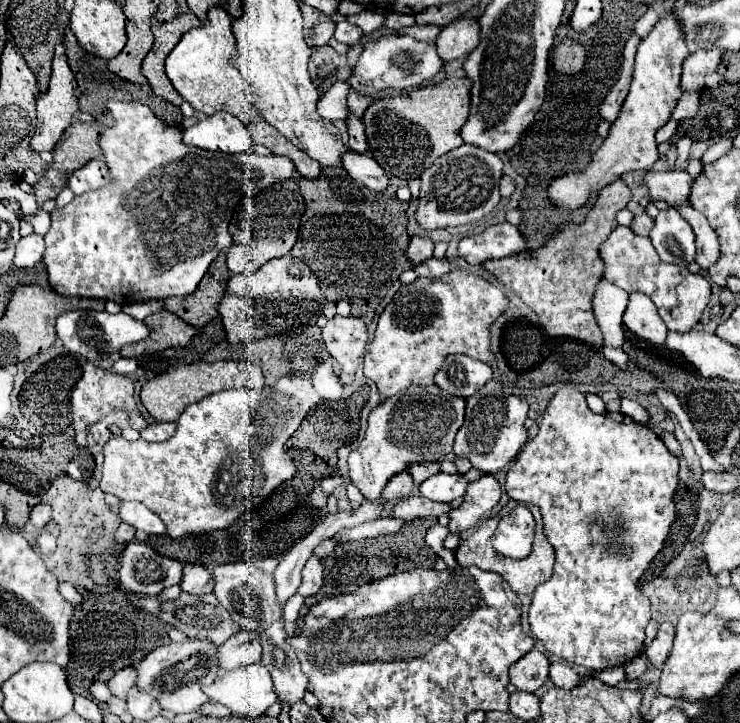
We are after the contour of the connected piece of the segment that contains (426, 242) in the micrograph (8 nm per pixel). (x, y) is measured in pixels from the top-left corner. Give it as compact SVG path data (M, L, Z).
M412 238L406 250L406 258L412 262L412 266L418 266L432 258L432 250L434 250L434 244L430 238Z

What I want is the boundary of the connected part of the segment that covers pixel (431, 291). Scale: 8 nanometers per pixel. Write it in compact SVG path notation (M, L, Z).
M454 270L442 278L418 278L402 286L378 318L378 328L364 356L364 374L376 382L382 396L394 396L410 386L430 386L448 354L466 354L490 362L488 328L508 300L482 276Z

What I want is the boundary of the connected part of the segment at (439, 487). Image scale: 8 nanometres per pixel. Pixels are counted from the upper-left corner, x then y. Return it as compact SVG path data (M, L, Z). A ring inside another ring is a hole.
M434 474L420 484L420 496L434 502L452 502L466 492L466 478L458 474Z

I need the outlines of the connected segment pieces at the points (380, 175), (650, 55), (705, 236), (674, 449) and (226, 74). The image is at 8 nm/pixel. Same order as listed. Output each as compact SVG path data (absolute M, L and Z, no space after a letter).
M346 150L342 154L342 168L358 182L372 190L384 190L388 186L388 174L376 164L374 158L360 154L356 150Z
M666 14L662 20L656 22L654 30L642 38L636 54L636 64L634 64L634 78L630 92L622 104L620 116L612 122L608 138L604 140L602 148L592 156L592 162L584 172L570 172L564 176L558 176L550 188L548 196L550 200L564 208L564 210L576 210L582 204L586 204L588 196L592 190L600 190L618 176L632 172L632 170L650 170L658 156L656 144L654 144L654 134L660 126L664 126L670 120L670 114L682 96L680 90L680 72L682 72L682 62L688 56L688 48L682 36L682 30L678 28L678 22L674 20L672 14Z
M684 204L682 208L678 208L678 212L684 216L684 220L692 226L692 230L696 234L696 248L698 248L696 262L698 262L698 266L708 270L720 258L720 242L718 242L714 228L708 224L706 216L702 216L700 212L694 212L694 208L690 204Z
M664 432L662 436L662 442L664 442L664 446L668 448L668 452L672 454L672 456L676 456L676 458L682 458L682 450L680 450L680 442L676 440L676 436L672 434L672 432Z
M210 8L208 24L186 32L186 36L182 36L182 40L176 44L176 48L166 58L166 74L172 82L172 86L178 90L178 94L186 102L190 102L190 106L196 112L210 116L218 110L224 110L224 112L240 118L242 124L248 128L254 145L264 144L274 154L282 154L282 156L290 158L296 164L296 170L300 176L316 178L320 174L320 164L316 160L312 160L310 156L306 156L296 146L292 146L246 100L246 80L242 78L242 74L236 68L236 58L238 58L238 46L236 46L236 36L232 30L232 18L222 8Z

